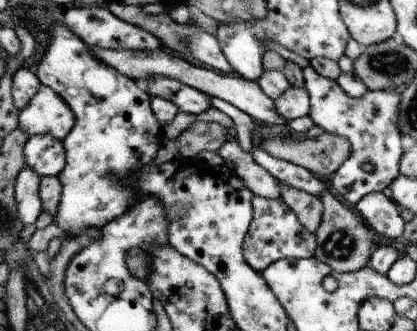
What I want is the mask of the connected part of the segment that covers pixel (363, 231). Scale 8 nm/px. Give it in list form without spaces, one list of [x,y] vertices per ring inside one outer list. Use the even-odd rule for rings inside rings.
[[[324,191],[318,198],[322,206],[321,224],[315,231],[317,241],[314,257],[319,262],[326,264],[331,270],[342,273],[350,273],[365,268],[370,261],[374,231],[354,215],[340,200],[336,200],[329,191]]]

